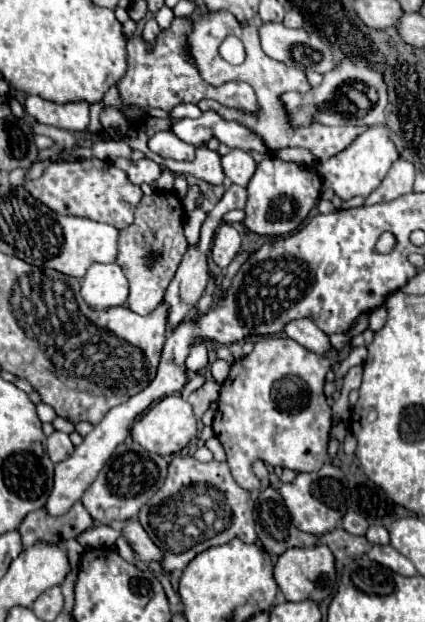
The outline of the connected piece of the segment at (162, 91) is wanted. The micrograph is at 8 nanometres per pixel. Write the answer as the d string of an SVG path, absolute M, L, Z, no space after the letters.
M174 17L172 25L158 33L158 37L152 43L146 43L142 37L128 39L126 51L128 51L128 71L126 75L116 83L118 95L122 101L120 113L128 117L130 125L136 125L140 117L146 117L142 113L142 107L154 107L154 109L174 109L180 103L200 103L206 97L228 97L232 91L248 91L248 111L254 115L258 109L256 93L250 85L244 83L228 83L224 87L212 89L200 75L194 57L188 49L188 35L192 31L192 19L188 17Z

